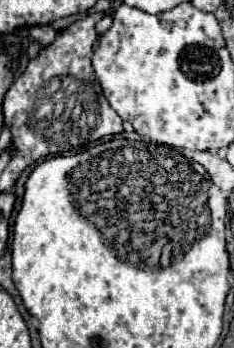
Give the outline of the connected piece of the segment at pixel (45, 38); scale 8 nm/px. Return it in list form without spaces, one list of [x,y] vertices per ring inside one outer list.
[[[37,25],[37,27],[31,27],[31,37],[41,45],[41,47],[47,47],[49,43],[53,43],[55,39],[55,29],[51,25]]]

